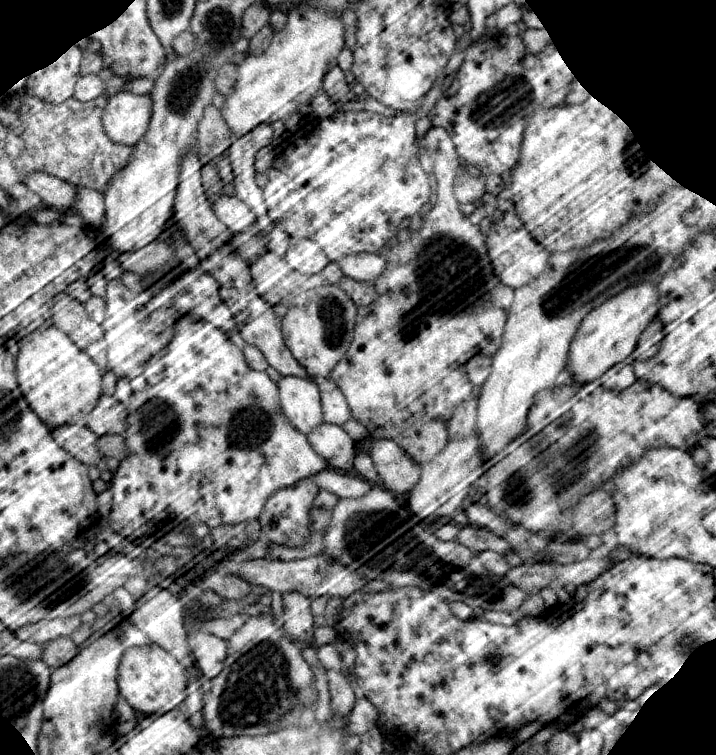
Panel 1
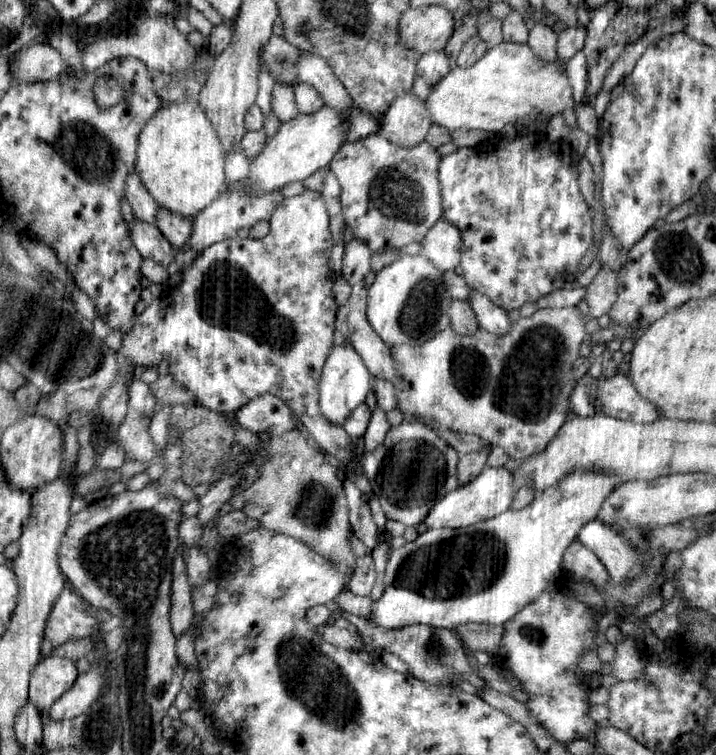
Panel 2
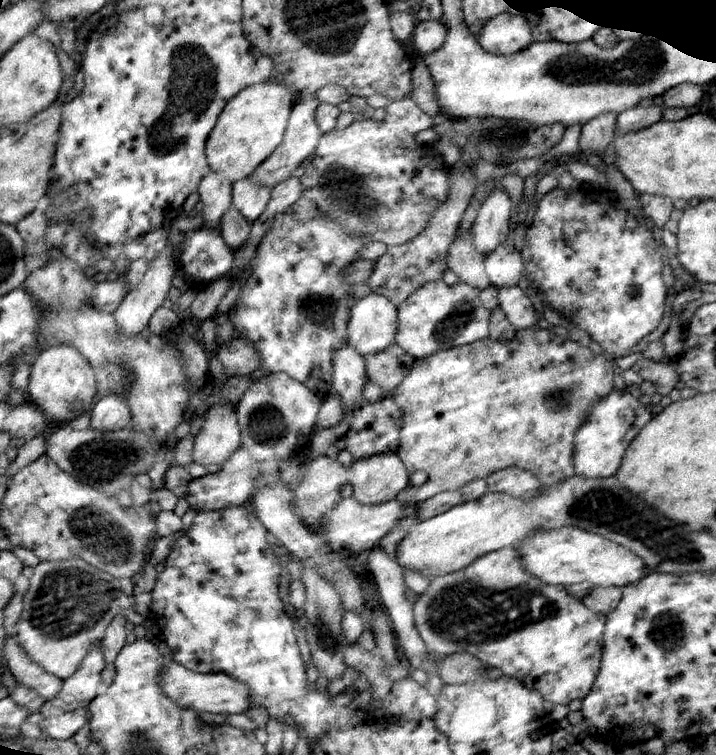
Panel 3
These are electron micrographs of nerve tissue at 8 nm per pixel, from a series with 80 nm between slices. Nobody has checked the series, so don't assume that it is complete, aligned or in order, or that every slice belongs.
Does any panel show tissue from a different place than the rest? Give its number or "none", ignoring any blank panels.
none

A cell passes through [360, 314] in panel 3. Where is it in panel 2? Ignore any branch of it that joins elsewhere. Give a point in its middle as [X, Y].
[347, 378]

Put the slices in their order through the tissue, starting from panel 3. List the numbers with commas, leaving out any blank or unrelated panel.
3, 1, 2

